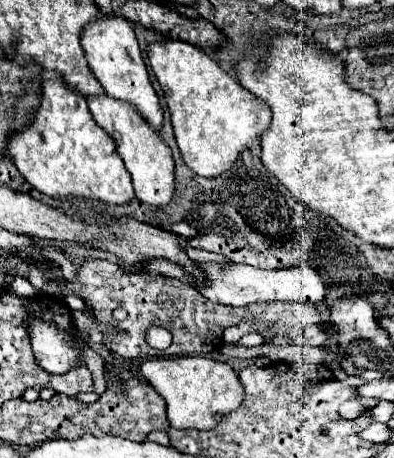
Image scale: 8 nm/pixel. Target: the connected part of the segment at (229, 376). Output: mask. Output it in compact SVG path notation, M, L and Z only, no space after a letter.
M181 356L181 358L153 358L141 364L143 378L165 400L167 418L173 428L213 430L219 420L237 410L243 400L243 388L239 376L225 362L217 362L205 356Z

